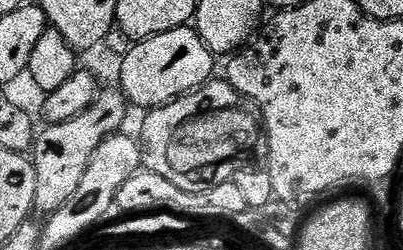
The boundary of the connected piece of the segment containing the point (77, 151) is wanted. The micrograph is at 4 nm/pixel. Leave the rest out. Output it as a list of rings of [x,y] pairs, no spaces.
[[[113,87],[97,92],[96,101],[82,115],[70,119],[61,125],[48,125],[37,132],[30,160],[36,167],[34,183],[34,209],[37,214],[51,215],[74,195],[78,183],[82,183],[82,175],[86,175],[86,167],[90,167],[90,159],[94,151],[107,137],[125,128],[124,116],[130,112],[130,106],[121,90]]]

